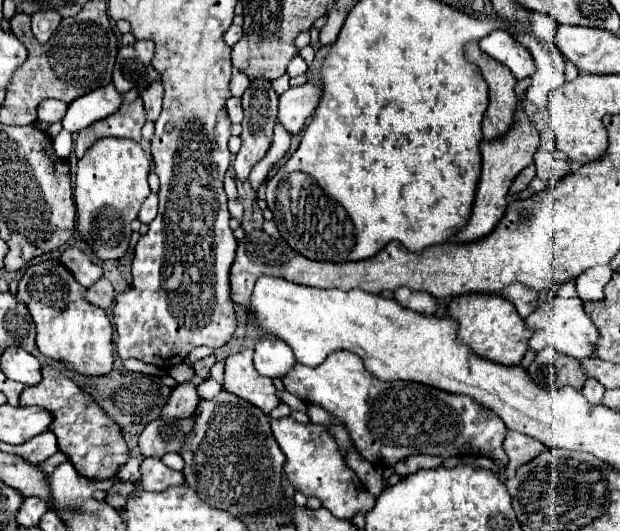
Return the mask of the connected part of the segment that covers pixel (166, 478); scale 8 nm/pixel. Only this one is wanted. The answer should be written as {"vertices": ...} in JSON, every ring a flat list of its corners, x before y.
{"vertices":[[143,458,141,462,141,486,147,492,163,492,171,486,181,486,185,482,181,472,167,468,159,458]]}

